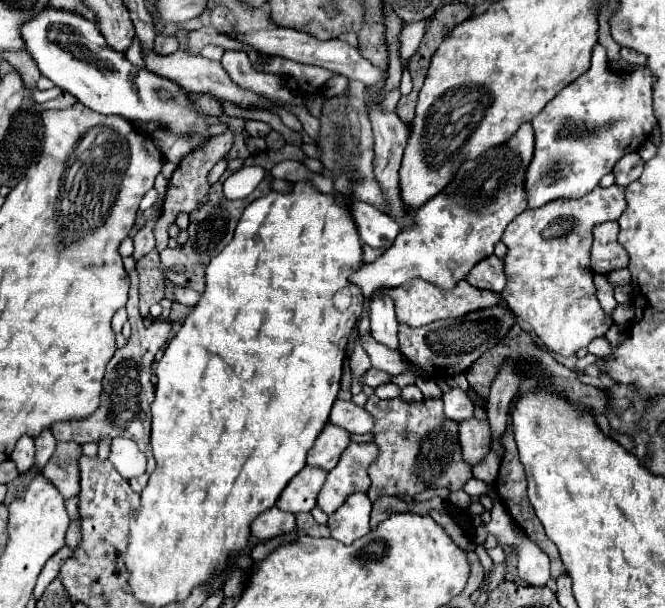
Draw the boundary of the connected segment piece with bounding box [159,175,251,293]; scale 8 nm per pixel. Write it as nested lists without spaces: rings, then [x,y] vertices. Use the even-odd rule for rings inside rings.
[[[223,175],[209,189],[209,199],[203,203],[203,207],[191,211],[191,215],[189,215],[189,227],[187,227],[187,233],[189,233],[187,243],[181,245],[181,247],[177,247],[177,249],[165,249],[165,251],[159,253],[161,255],[161,267],[165,269],[167,279],[171,283],[175,283],[175,285],[185,285],[185,287],[189,287],[189,289],[193,289],[197,293],[203,293],[203,289],[205,289],[205,281],[203,281],[205,267],[229,243],[229,239],[233,237],[233,231],[235,231],[235,225],[237,225],[237,221],[241,217],[243,207],[251,201],[251,197],[247,197],[243,201],[227,201],[223,197],[223,191],[221,191],[221,185],[223,185],[225,177],[227,175]],[[175,265],[181,265],[183,271],[175,271]]]

